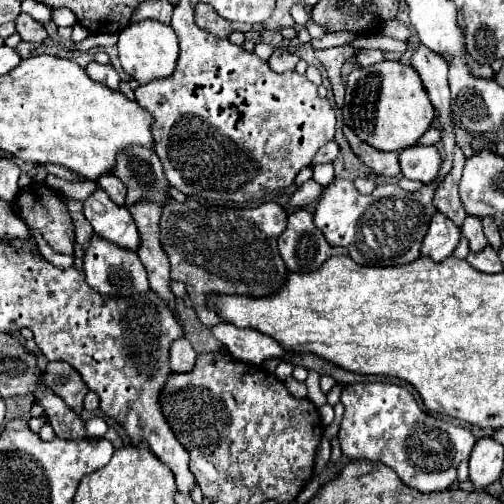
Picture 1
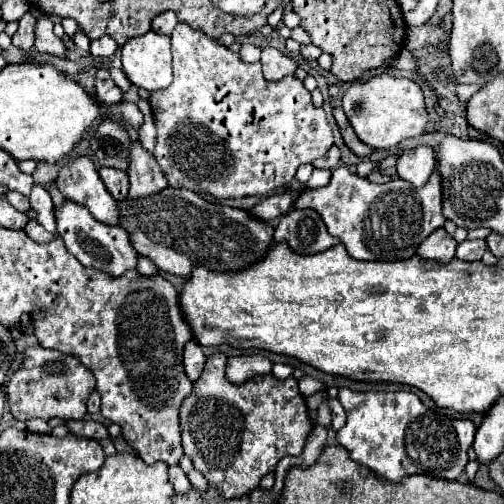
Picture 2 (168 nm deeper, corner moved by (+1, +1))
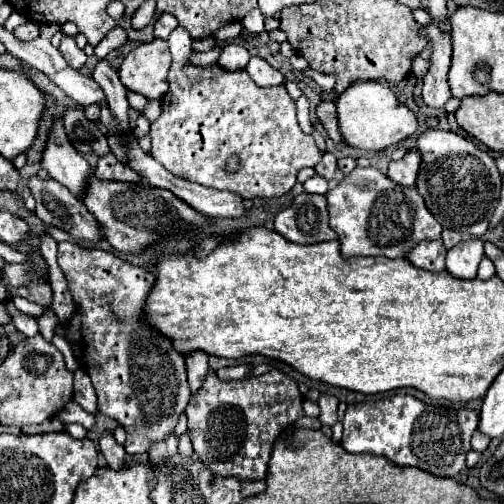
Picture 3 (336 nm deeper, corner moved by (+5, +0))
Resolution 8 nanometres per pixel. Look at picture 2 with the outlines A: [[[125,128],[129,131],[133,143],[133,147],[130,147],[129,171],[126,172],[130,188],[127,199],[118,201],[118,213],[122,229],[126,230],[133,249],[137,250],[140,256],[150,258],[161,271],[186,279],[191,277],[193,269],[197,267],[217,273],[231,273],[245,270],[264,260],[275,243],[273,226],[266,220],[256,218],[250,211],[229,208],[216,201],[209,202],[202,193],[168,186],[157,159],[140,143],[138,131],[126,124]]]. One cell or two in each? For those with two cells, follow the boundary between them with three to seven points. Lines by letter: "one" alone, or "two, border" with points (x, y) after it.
A: two, border (168, 186), (156, 193), (136, 198), (131, 202), (127, 198)

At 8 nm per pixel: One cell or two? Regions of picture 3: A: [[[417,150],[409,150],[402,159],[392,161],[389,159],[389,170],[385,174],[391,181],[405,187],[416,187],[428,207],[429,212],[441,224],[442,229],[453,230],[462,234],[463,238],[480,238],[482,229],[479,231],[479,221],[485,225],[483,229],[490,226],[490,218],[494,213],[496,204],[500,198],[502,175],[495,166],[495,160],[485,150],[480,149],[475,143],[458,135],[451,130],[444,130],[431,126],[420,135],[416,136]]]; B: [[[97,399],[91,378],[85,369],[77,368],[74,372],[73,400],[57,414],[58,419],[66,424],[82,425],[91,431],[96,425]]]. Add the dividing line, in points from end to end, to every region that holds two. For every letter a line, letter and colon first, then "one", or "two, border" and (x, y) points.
A: two, border (417, 149), (420, 155), (420, 163), (415, 185)
B: two, border (73, 400), (78, 402), (88, 412), (95, 413)

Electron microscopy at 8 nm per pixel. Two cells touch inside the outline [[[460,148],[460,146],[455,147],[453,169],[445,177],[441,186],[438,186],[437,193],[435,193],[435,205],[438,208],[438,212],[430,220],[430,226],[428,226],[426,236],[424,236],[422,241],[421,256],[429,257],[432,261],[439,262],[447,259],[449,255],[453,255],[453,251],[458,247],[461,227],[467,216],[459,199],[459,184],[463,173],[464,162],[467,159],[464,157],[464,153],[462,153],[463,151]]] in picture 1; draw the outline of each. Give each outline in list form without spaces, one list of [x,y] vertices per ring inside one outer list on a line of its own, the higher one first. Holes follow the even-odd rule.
[[[460,146],[455,147],[453,169],[445,177],[441,186],[438,186],[437,193],[435,193],[435,205],[438,212],[454,221],[459,228],[462,227],[467,216],[459,199],[459,184],[464,162],[467,159],[460,148]]]
[[[437,212],[430,220],[430,226],[422,241],[421,256],[437,262],[447,259],[458,247],[460,236],[461,228]]]

